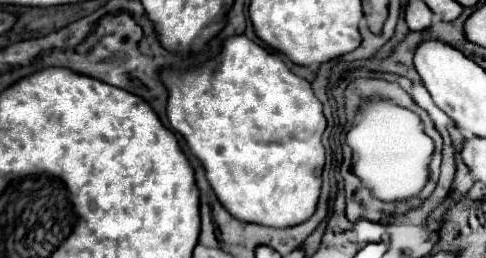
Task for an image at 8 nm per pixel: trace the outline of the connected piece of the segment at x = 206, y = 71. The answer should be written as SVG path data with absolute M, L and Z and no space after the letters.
M245 35L223 39L221 53L197 69L161 69L161 79L169 89L169 123L185 137L193 155L203 163L209 185L235 219L269 227L291 227L313 215L321 193L321 171L325 165L321 135L327 121L309 81L297 77L277 53Z

